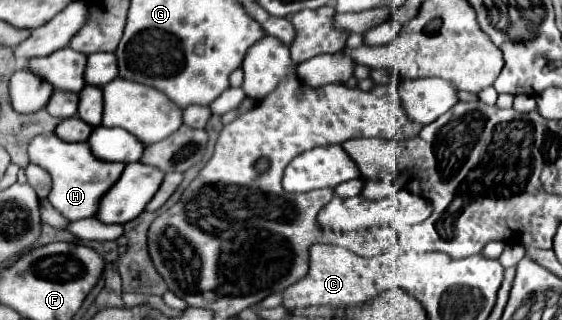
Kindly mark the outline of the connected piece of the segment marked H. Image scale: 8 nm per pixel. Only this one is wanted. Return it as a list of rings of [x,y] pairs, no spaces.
[[[41,134],[35,140],[31,140],[29,158],[31,158],[31,162],[39,164],[41,168],[49,170],[49,174],[53,178],[49,202],[69,222],[75,222],[81,218],[93,218],[99,210],[101,198],[121,178],[121,172],[125,168],[125,164],[121,164],[121,162],[97,160],[93,156],[93,152],[89,152],[89,142],[75,142],[75,144],[63,142],[55,134]]]

